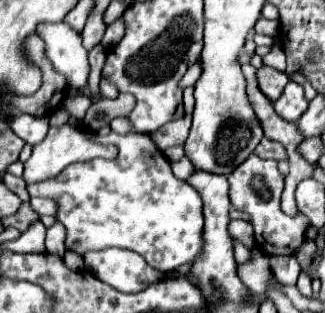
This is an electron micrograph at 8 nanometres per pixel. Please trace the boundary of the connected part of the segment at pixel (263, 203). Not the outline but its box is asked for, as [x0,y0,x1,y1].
[228,154,306,256]

